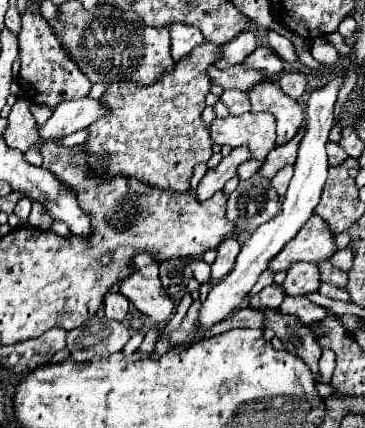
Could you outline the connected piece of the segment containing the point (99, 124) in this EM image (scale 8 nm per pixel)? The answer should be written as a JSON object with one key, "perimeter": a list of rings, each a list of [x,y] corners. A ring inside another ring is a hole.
{"perimeter":[[[203,42],[195,46],[191,54],[183,56],[173,66],[173,70],[165,72],[153,86],[137,86],[133,82],[109,84],[99,100],[109,112],[87,128],[87,140],[83,144],[85,150],[89,152],[85,162],[87,168],[93,174],[103,176],[105,180],[121,174],[125,178],[137,178],[139,182],[151,188],[185,194],[191,188],[189,182],[193,176],[193,166],[199,162],[207,162],[213,154],[211,152],[213,142],[209,138],[209,130],[201,122],[201,112],[205,108],[205,96],[211,90],[207,68],[213,66],[217,58],[221,58],[221,48],[213,42]]]}

